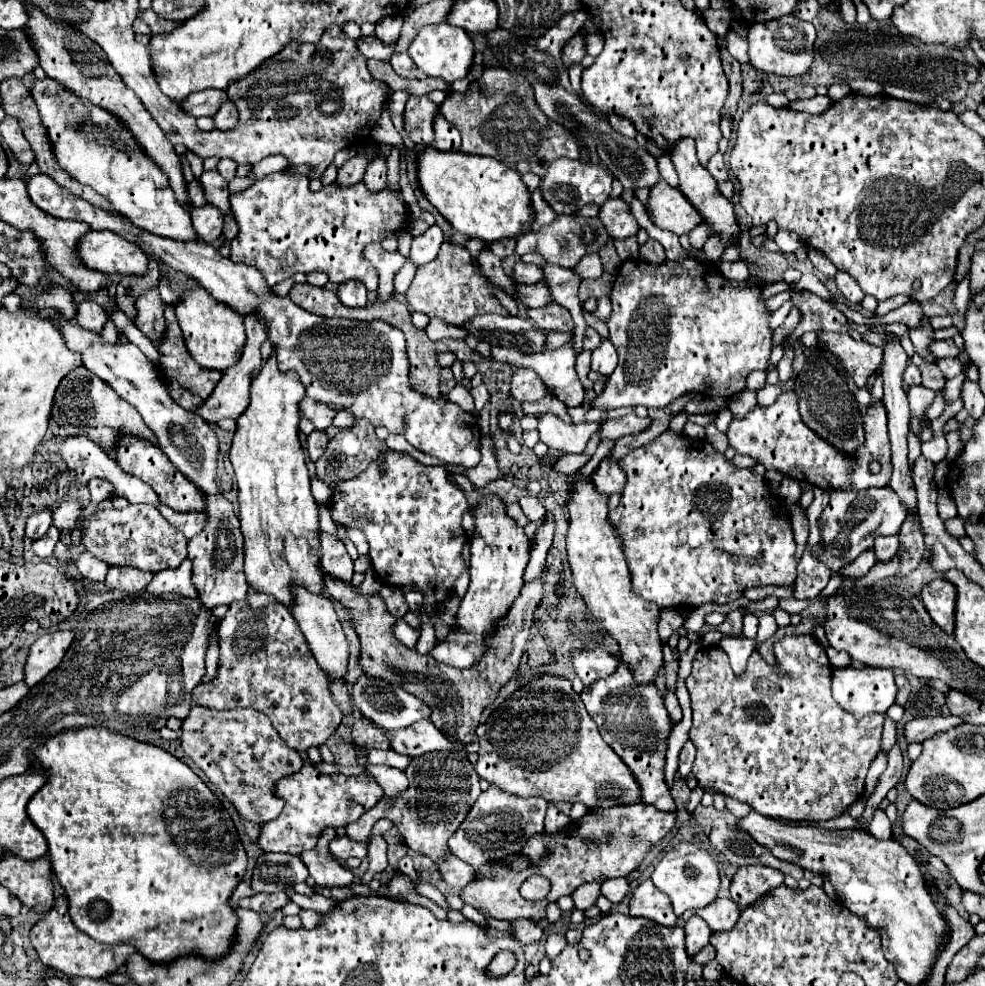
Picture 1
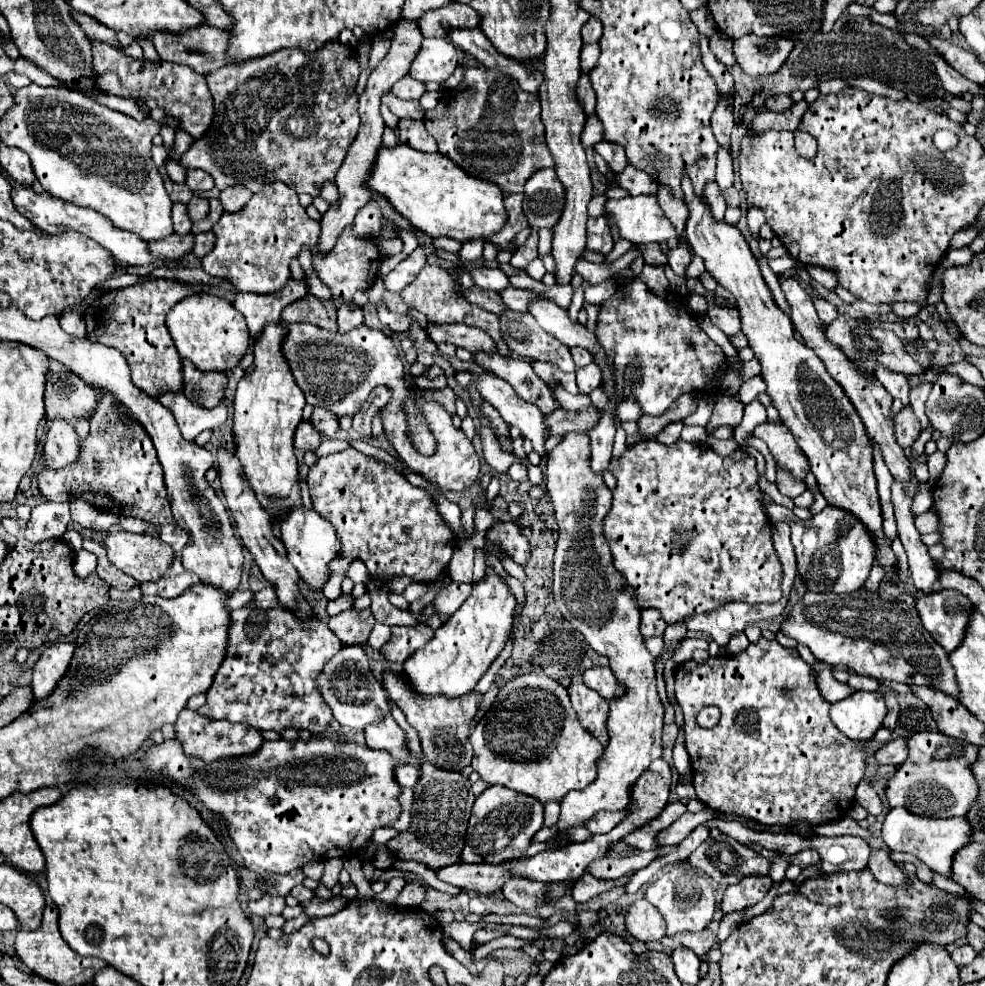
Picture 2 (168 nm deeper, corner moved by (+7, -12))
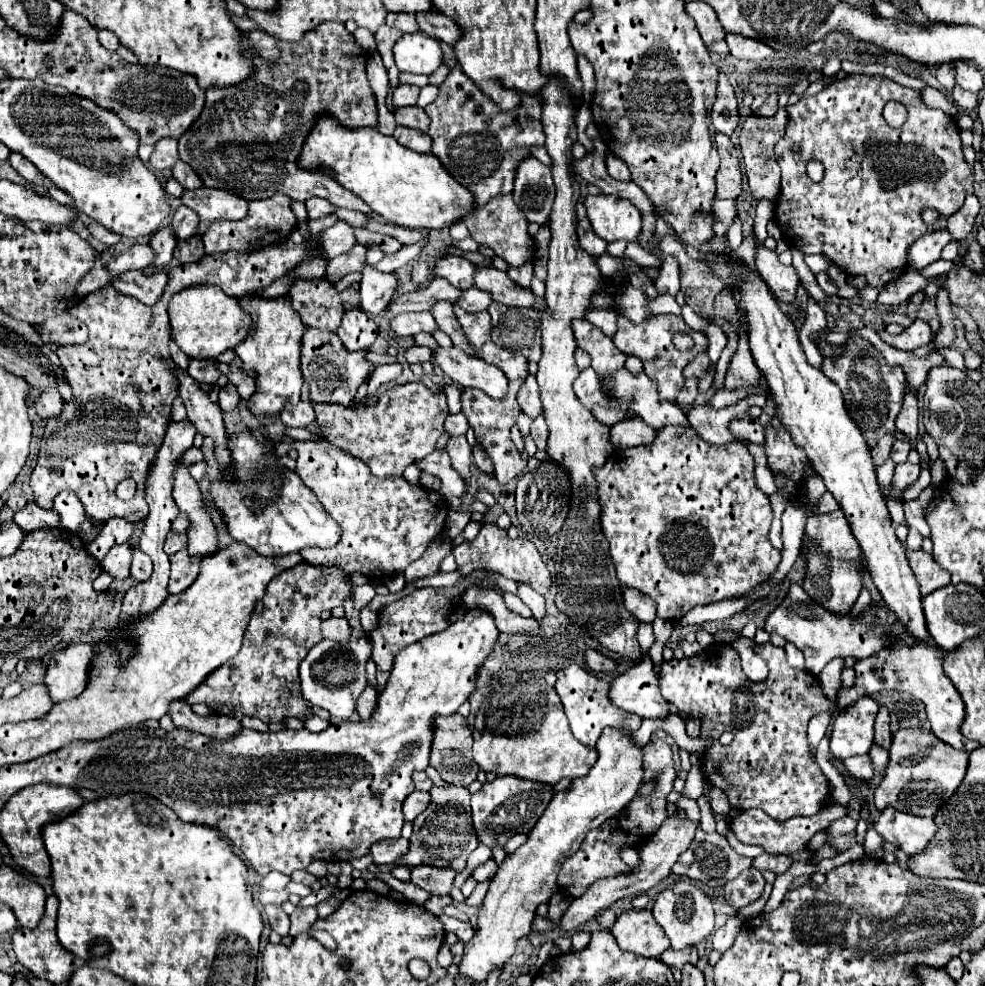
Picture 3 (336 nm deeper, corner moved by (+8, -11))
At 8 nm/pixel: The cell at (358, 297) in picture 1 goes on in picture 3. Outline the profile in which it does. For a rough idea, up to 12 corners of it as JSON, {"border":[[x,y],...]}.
{"border":[[363,309],[345,311],[335,333],[345,349],[367,349],[379,327]]}

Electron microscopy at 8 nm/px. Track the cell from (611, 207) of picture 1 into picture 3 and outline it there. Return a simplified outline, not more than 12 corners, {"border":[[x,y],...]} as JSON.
{"border":[[589,219],[577,223],[579,245],[593,257],[601,257],[607,241],[601,239]]}

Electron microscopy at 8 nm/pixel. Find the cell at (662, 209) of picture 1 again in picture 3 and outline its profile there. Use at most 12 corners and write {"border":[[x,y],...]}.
{"border":[[587,195],[593,231],[607,243],[637,241],[641,211],[629,199]]}

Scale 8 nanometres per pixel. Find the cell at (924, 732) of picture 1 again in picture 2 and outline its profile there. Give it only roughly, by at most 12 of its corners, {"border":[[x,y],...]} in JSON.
{"border":[[896,738],[876,752],[878,764],[902,764],[906,738]]}

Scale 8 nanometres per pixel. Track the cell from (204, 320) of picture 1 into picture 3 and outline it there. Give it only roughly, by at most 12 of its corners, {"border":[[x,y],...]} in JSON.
{"border":[[215,285],[169,303],[171,335],[193,359],[217,359],[251,329]]}

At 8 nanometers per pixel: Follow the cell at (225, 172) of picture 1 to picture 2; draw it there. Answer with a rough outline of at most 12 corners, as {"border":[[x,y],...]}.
{"border":[[186,170],[186,186],[192,192],[214,188],[210,174]]}

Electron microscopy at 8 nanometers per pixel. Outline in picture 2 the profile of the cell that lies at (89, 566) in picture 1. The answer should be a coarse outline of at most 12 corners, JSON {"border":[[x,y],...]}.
{"border":[[88,550],[76,552],[76,576],[88,576],[96,568],[96,556]]}

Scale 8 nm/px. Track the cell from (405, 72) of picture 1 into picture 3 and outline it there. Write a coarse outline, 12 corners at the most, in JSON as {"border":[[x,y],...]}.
{"border":[[401,83],[393,91],[393,105],[415,105],[419,97],[417,85]]}

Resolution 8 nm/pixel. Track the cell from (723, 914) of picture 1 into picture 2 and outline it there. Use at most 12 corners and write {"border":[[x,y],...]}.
{"border":[[710,930],[698,934],[676,934],[662,938],[662,946],[672,952],[690,948],[702,956],[716,934]]}

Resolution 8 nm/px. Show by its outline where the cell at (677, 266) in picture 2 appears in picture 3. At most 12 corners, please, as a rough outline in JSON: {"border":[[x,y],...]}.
{"border":[[665,257],[655,287],[659,293],[679,293],[679,261]]}

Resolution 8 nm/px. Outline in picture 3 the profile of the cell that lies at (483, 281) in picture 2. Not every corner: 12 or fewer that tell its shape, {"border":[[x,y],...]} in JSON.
{"border":[[449,255],[435,267],[457,289],[473,287],[477,265]]}

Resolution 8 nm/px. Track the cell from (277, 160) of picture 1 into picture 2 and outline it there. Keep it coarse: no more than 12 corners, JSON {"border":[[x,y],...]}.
{"border":[[244,186],[222,190],[218,200],[224,212],[246,206],[252,192]]}

